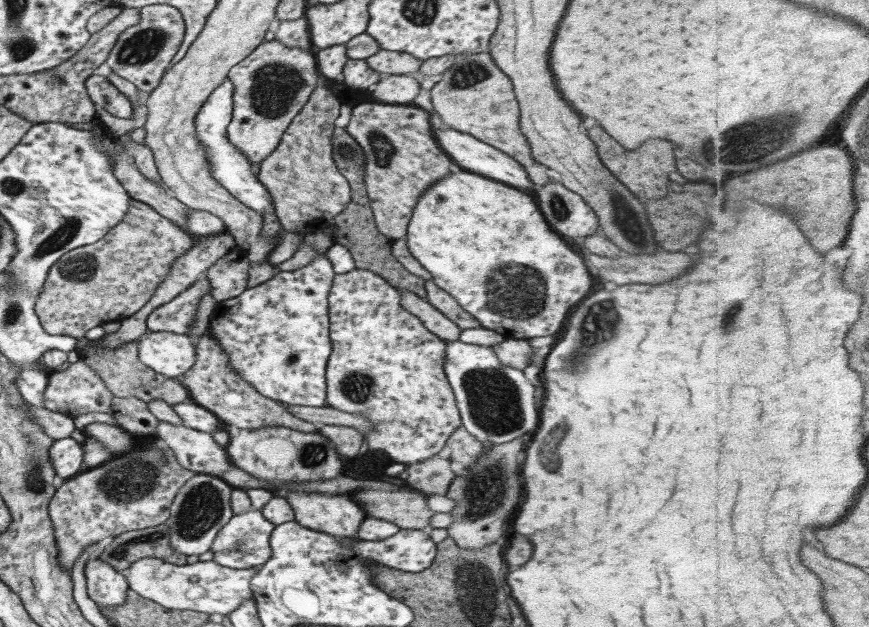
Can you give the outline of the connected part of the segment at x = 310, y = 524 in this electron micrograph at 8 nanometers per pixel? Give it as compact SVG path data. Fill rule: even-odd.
M305 491L280 492L279 496L285 498L293 508L295 521L307 529L322 531L332 536L356 537L361 522L366 518L366 512L354 500L346 496L322 496L321 493L308 493Z

